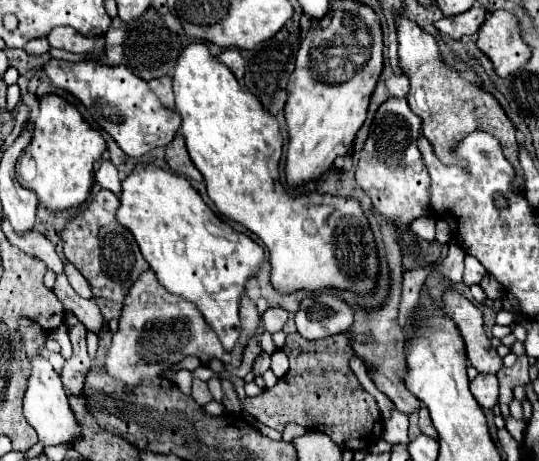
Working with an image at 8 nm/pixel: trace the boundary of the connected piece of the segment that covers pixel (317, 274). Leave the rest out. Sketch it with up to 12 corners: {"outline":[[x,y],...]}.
{"outline":[[195,41],[179,133],[221,215],[269,249],[281,293],[371,291],[359,201],[293,197],[283,137]]}

